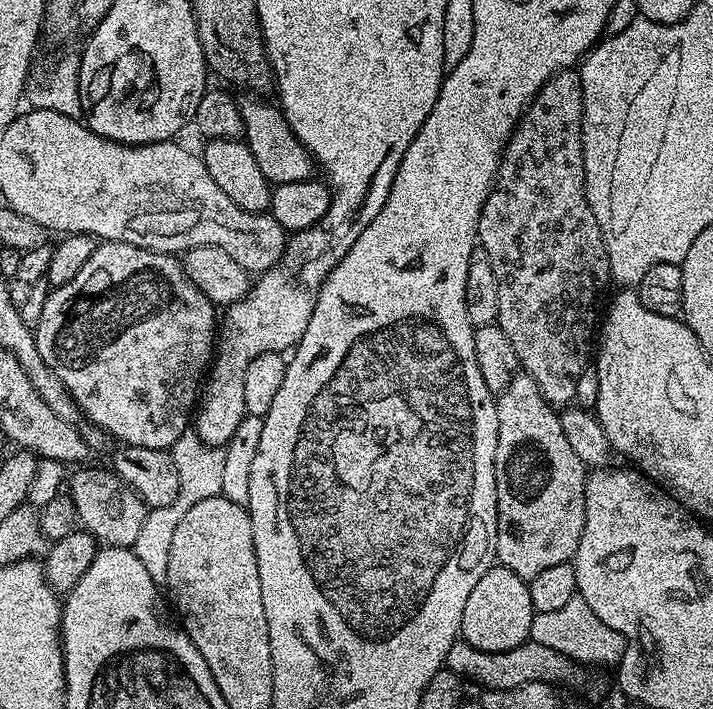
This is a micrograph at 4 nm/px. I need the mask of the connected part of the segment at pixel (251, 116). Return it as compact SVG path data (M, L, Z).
M244 94L238 100L242 114L242 126L244 127L242 139L248 145L250 154L254 154L254 159L258 161L258 167L261 168L268 183L277 186L282 183L313 179L312 153L306 146L302 146L300 139L290 130L284 113L280 111L279 107L275 103L267 104L266 101L259 100L256 96L259 95Z

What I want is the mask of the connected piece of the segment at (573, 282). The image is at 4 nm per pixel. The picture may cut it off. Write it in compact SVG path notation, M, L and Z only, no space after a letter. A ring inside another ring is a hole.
M565 70L550 77L532 99L532 103L524 110L522 119L516 123L508 144L504 147L504 154L500 157L500 168L496 172L496 182L492 185L492 192L486 198L480 220L476 224L476 235L479 247L490 258L490 266L494 266L494 278L498 281L498 314L496 323L500 325L502 334L510 338L510 346L514 346L517 365L538 382L538 390L542 390L542 398L553 408L560 410L571 405L578 390L578 377L582 370L590 366L590 357L594 352L594 337L598 332L598 325L602 320L600 303L609 295L608 284L613 283L608 251L604 245L604 236L600 233L598 218L594 218L594 210L590 210L588 199L584 193L584 135L580 124L584 120L584 87L580 85L580 77L575 71Z

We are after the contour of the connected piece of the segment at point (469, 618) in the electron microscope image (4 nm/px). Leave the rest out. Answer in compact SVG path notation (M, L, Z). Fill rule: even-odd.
M496 564L488 568L466 600L460 623L461 637L482 651L510 650L528 640L535 613L527 581L518 578L509 568Z

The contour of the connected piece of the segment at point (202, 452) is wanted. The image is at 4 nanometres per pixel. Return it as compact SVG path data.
M189 430L174 442L171 448L174 458L174 466L178 466L178 498L170 502L170 506L151 509L142 522L142 530L138 533L138 538L132 543L132 553L146 566L146 574L158 586L163 585L168 579L168 567L170 566L170 546L174 539L174 530L178 530L178 522L182 522L186 510L190 506L195 506L206 498L214 498L221 495L222 486L222 462L224 461L224 448L220 446L209 446L203 444L195 431Z

